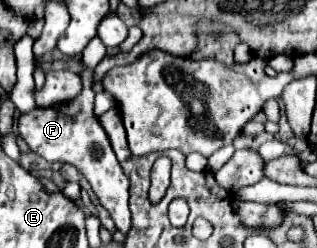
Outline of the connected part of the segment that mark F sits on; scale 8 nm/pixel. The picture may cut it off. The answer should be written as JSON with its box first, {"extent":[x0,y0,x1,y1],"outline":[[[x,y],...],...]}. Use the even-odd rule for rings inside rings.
{"extent":[18,70,130,232],"outline":[[[92,70],[82,74],[82,92],[76,100],[62,102],[60,108],[34,108],[28,114],[22,114],[18,128],[22,138],[28,142],[32,152],[46,158],[48,162],[64,162],[78,168],[78,172],[90,182],[100,204],[112,216],[120,232],[130,230],[130,210],[128,210],[128,178],[122,172],[120,162],[110,146],[110,140],[104,128],[98,124],[94,114],[94,90],[92,90]]]}

